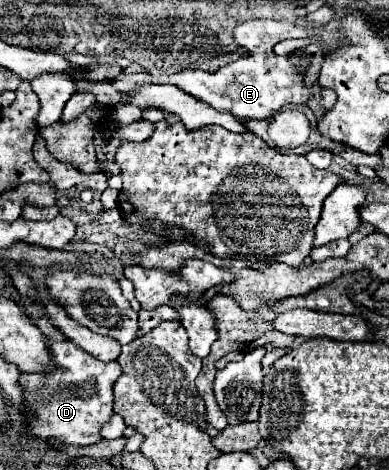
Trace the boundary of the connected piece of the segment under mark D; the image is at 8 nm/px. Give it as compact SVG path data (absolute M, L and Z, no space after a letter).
M71 341L53 343L49 347L49 353L57 369L51 369L47 373L19 373L19 385L23 389L21 399L23 399L23 407L27 409L27 419L25 419L27 429L25 431L43 441L55 439L59 443L73 443L73 445L93 445L101 441L99 429L113 413L113 385L121 375L119 363L117 361L101 363L93 359L89 353L85 353L83 349L79 349L77 345L73 345Z

